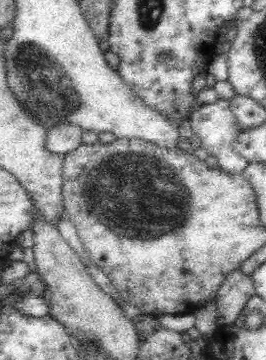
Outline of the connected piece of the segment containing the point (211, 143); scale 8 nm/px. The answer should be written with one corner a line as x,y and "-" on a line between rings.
219,98
213,103
202,104
190,113
192,133
199,137
200,145
218,159
217,167
229,173
239,173
248,161
233,152
232,143
243,130
229,105
229,99

